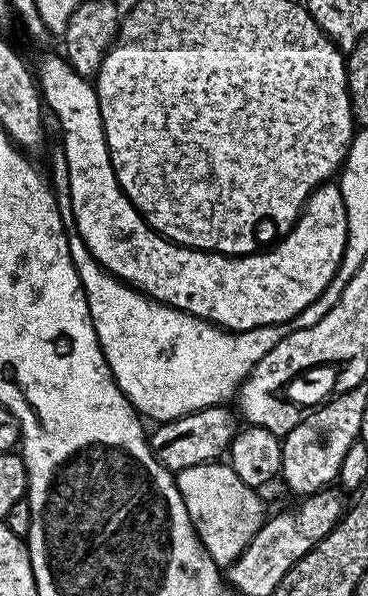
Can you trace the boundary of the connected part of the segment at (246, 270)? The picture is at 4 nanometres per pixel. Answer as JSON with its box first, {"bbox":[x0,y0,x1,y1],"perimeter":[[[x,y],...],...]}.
{"bbox":[34,55,346,333],"perimeter":[[[60,55],[42,58],[34,65],[34,76],[47,112],[52,114],[61,109],[56,117],[64,132],[62,146],[69,168],[71,224],[78,227],[82,243],[86,243],[90,255],[107,273],[161,305],[182,309],[191,317],[201,317],[203,321],[211,321],[234,333],[257,329],[260,325],[288,325],[302,311],[306,311],[306,307],[310,307],[322,291],[326,291],[330,279],[334,279],[342,263],[342,251],[346,251],[346,203],[342,203],[339,184],[325,183],[312,190],[292,230],[281,241],[261,252],[225,255],[178,245],[155,233],[122,191],[110,159],[100,110],[95,107],[81,109],[83,105],[91,106],[95,102],[95,84],[89,78],[78,75],[78,71],[74,71],[74,67],[70,67]]]}

